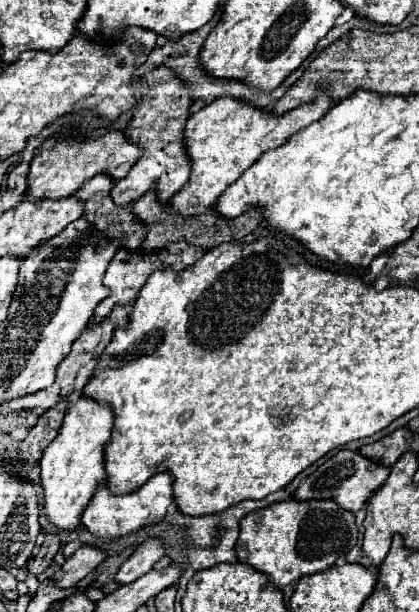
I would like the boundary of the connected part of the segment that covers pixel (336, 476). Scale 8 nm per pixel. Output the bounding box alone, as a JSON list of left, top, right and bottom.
[294,449,390,513]

